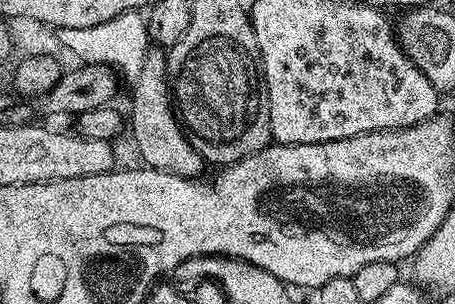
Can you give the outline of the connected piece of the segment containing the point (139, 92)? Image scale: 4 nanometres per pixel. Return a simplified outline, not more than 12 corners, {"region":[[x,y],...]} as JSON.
{"region":[[150,48],[129,133],[150,169],[200,176],[179,124],[166,52]]}

